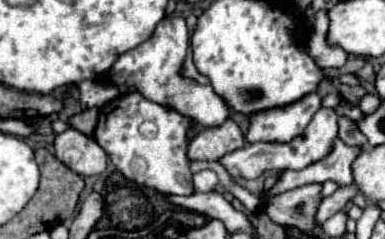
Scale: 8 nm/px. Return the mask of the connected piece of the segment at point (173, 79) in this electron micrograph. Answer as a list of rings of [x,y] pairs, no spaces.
[[[165,17],[155,29],[155,35],[147,39],[147,43],[141,43],[139,47],[123,53],[105,75],[111,79],[113,85],[121,85],[121,83],[133,85],[147,99],[173,107],[175,111],[191,117],[195,123],[203,127],[215,127],[229,117],[227,101],[221,95],[217,95],[211,85],[199,85],[179,75],[187,47],[189,47],[189,29],[185,25],[185,19]]]

